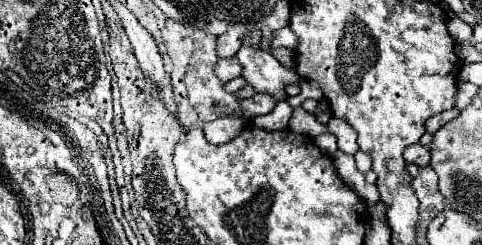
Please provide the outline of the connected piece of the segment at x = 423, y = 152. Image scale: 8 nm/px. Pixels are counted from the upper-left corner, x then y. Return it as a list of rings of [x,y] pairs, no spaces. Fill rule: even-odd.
[[[412,144],[406,152],[404,152],[404,160],[412,162],[416,166],[428,166],[430,164],[430,152],[420,146],[420,144]]]

